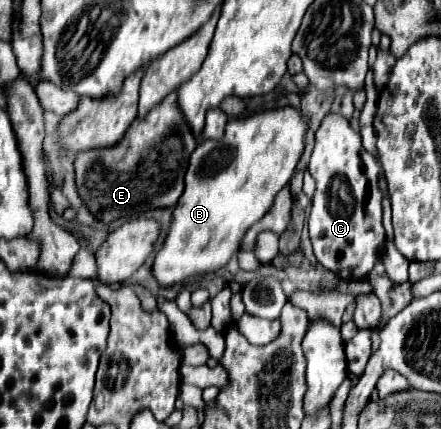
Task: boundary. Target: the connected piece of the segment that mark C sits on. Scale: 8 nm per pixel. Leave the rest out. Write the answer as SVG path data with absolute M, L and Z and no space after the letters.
M329 113L321 121L307 169L317 181L309 213L309 237L319 263L337 271L345 281L367 277L385 251L385 229L381 223L383 193L377 185L379 165L373 155L363 149L361 135L351 129L343 115Z

